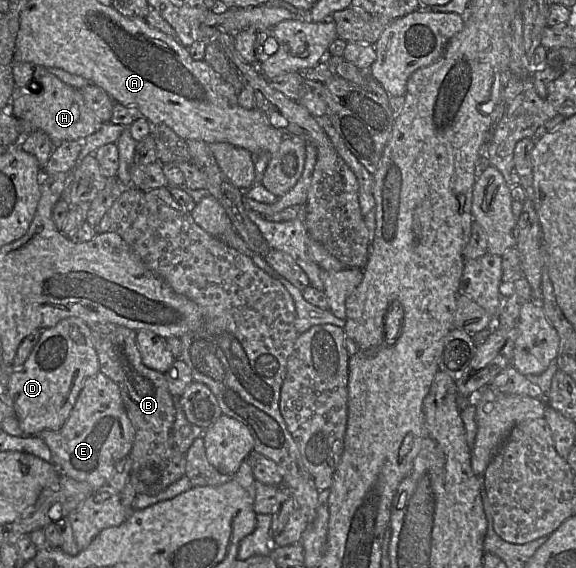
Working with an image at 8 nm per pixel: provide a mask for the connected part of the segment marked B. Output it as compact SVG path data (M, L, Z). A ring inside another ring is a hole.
M112 323L89 324L98 355L100 371L119 387L127 415L132 423L135 439L129 454L131 459L130 481L138 494L155 496L185 475L186 455L180 452L172 438L176 410L169 392L166 376L144 365L136 343L136 331Z

